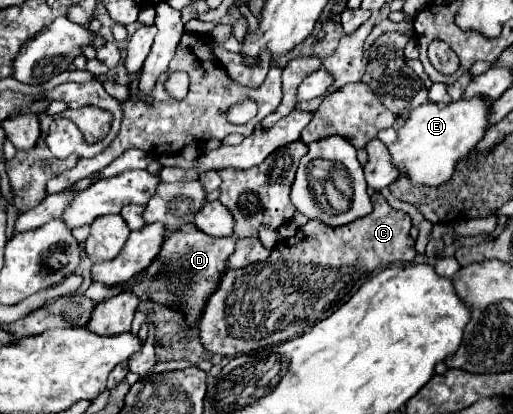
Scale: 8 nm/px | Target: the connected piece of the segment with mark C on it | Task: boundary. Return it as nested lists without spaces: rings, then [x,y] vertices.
[[[375,192],[371,200],[373,212],[369,216],[363,216],[351,224],[337,228],[325,228],[319,220],[309,220],[303,228],[297,230],[293,238],[281,240],[271,250],[271,256],[267,260],[249,264],[239,270],[227,270],[221,276],[217,292],[213,292],[207,300],[199,322],[199,336],[203,346],[213,354],[233,356],[239,352],[251,352],[265,346],[273,346],[277,342],[285,342],[293,336],[307,332],[311,326],[325,320],[339,306],[343,306],[363,282],[363,274],[371,274],[379,268],[389,268],[397,262],[411,262],[417,252],[415,240],[409,234],[413,226],[409,214],[393,210],[379,192]]]

